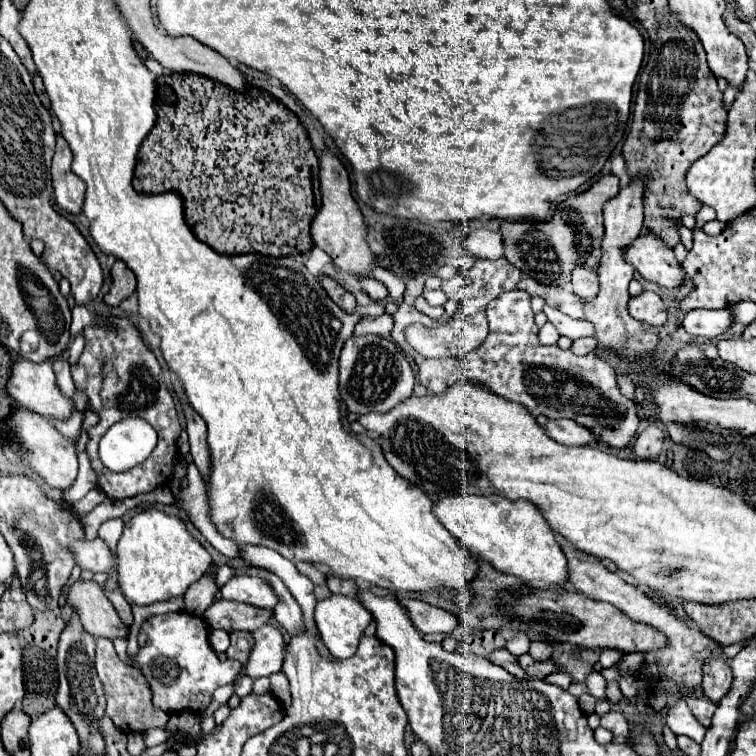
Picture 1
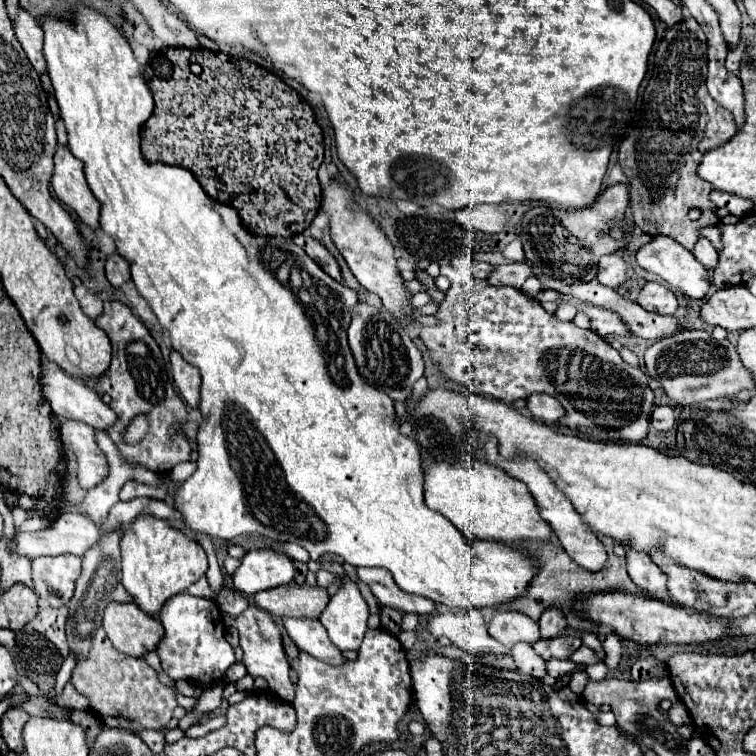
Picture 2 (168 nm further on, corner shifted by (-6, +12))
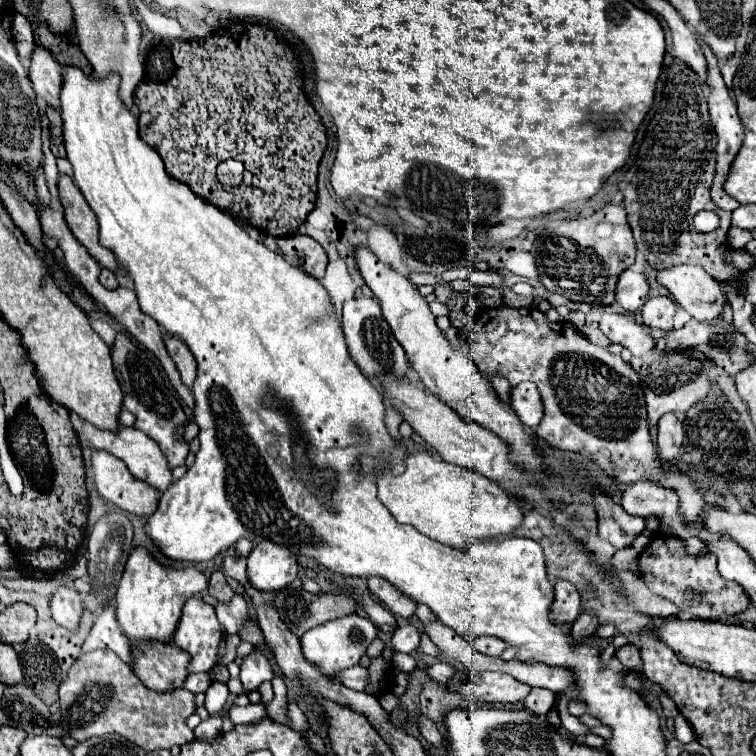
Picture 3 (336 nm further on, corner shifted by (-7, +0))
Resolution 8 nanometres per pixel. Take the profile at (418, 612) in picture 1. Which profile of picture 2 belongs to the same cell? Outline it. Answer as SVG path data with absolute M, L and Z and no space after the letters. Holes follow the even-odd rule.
M357 568L357 576L371 588L379 604L387 604L391 608L397 608L399 612L413 612L413 614L435 612L435 604L431 600L401 592L401 588L393 584L393 578L389 576L389 572L385 572L385 568Z

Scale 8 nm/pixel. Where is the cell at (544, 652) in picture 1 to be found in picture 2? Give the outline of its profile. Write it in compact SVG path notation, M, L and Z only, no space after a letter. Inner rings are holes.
M549 606L543 610L539 618L539 628L541 628L541 638L555 638L561 636L565 630L565 614L557 606Z

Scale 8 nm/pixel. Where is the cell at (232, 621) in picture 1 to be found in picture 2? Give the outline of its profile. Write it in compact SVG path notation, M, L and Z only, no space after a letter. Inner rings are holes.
M281 584L253 596L257 608L273 616L293 616L293 618L319 618L329 602L325 588L309 584Z

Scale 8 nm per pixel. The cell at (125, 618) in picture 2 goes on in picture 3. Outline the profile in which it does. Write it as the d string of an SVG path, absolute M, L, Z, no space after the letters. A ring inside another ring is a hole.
M144 640L130 644L132 670L144 686L156 692L180 688L186 680L186 664L190 656L172 642Z

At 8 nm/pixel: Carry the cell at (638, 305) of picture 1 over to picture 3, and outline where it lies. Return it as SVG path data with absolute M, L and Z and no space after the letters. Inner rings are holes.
M650 296L642 306L642 322L650 328L672 330L674 328L676 304L666 296Z

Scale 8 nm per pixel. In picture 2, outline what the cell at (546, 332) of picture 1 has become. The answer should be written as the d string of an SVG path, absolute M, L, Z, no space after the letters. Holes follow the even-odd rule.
M565 302L565 304L558 306L555 314L557 314L559 320L573 320L575 314L577 314L577 306L571 304L571 302Z

